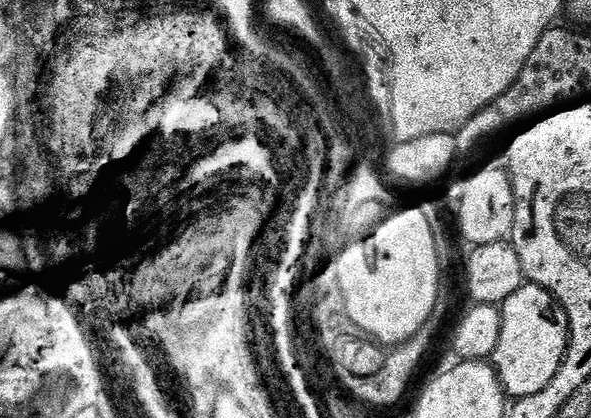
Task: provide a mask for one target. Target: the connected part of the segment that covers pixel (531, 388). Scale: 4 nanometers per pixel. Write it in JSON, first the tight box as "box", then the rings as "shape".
{"box":[492,290,570,401],"shape":[[[523,290],[501,305],[502,329],[492,357],[492,367],[502,383],[503,392],[515,401],[541,395],[553,383],[566,361],[570,327],[555,304],[554,297],[541,290]]]}

